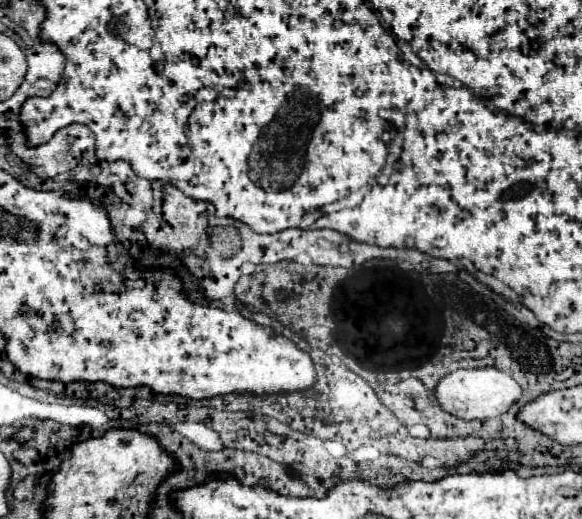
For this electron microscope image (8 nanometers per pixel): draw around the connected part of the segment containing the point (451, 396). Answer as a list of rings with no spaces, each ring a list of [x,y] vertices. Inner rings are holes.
[[[495,367],[457,369],[457,371],[445,375],[435,387],[435,399],[441,405],[441,409],[459,419],[467,419],[467,421],[497,417],[497,415],[505,413],[519,397],[521,397],[519,383],[511,375],[507,375]]]

